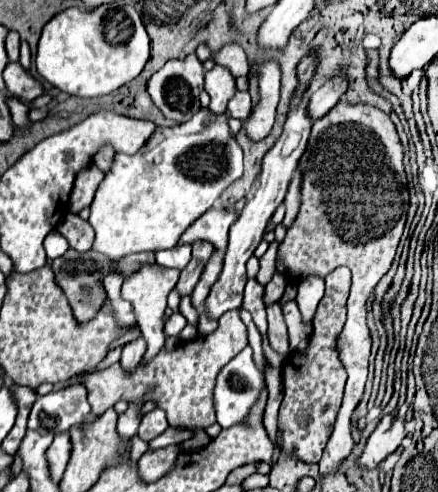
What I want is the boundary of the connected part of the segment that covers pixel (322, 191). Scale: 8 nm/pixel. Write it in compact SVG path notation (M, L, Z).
M337 103L325 117L313 123L311 137L307 141L307 149L303 157L299 159L299 169L301 169L301 205L299 213L293 221L293 225L287 229L285 239L279 243L277 257L285 265L285 275L293 275L293 283L299 283L307 279L309 275L325 277L339 265L345 265L353 273L353 285L351 293L347 299L347 321L343 331L337 337L337 351L339 359L347 371L347 385L345 385L345 397L337 413L337 421L333 425L333 433L327 441L327 447L323 451L323 457L319 461L319 471L321 475L337 471L339 463L351 453L353 447L353 437L351 437L351 415L355 407L359 405L365 389L365 379L367 379L367 359L371 351L371 335L365 323L365 301L377 281L389 271L391 261L395 257L403 225L407 219L407 209L409 209L409 189L407 189L407 177L403 169L403 149L401 141L397 137L393 121L377 107L371 105L351 105L351 103Z

